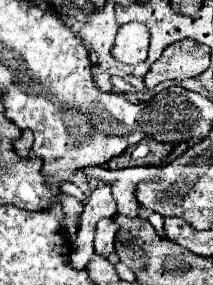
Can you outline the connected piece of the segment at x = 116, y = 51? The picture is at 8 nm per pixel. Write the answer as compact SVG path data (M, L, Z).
M127 23L119 27L111 55L115 61L125 65L137 65L145 61L149 47L149 31L143 23Z

